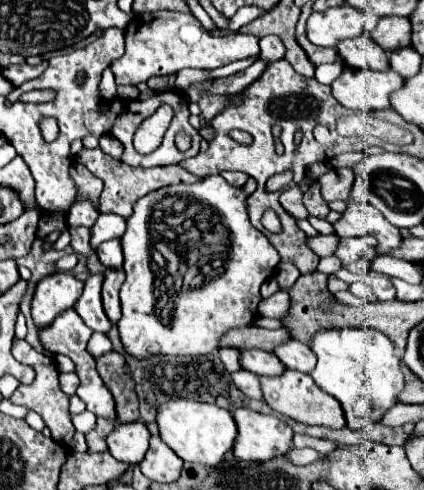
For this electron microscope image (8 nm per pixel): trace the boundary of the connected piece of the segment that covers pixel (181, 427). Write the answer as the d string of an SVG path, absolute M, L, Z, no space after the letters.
M174 399L158 407L158 427L162 441L176 451L176 455L184 461L200 463L206 467L216 467L222 463L224 455L232 451L232 445L236 443L236 421L228 409L210 405L210 403L198 403L188 399Z

